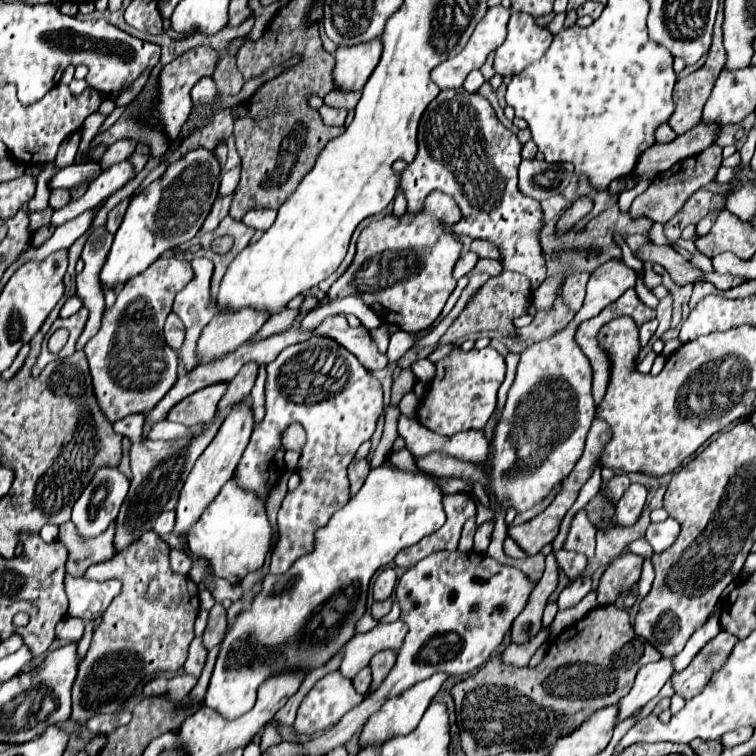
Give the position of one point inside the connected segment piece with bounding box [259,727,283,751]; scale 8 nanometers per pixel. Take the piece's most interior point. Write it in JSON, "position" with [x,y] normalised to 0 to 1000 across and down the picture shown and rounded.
{"position":[357,975]}

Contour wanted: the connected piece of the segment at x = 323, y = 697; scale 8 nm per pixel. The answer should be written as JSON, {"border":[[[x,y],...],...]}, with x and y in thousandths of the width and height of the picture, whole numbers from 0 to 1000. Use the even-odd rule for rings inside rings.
{"border":[[[448,888],[435,890],[419,901],[419,906],[401,925],[388,962],[393,970],[403,972],[430,967],[478,927],[480,922],[470,914],[462,898],[456,898]]]}

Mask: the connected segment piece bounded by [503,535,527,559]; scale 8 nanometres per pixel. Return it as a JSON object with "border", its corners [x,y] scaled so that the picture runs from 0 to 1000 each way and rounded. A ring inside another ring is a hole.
{"border":[[[671,708],[668,710],[668,721],[665,721],[665,726],[668,726],[668,734],[673,734],[673,737],[684,737],[684,739],[694,739],[697,734],[694,734],[694,729]]]}

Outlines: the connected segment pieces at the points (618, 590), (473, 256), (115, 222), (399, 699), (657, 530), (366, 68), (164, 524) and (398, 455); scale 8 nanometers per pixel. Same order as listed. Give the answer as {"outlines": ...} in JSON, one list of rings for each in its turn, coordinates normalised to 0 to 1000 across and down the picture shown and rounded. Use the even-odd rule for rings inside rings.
{"outlines":[[[[840,731],[821,734],[811,739],[806,753],[798,758],[790,779],[790,795],[792,800],[813,798],[813,792],[827,784],[835,774],[840,774],[848,763],[848,747],[851,739]]],[[[626,332],[618,333],[618,337],[612,337],[612,340],[610,340],[610,343],[607,343],[607,345],[602,349],[599,366],[603,370],[607,370],[610,366],[618,364],[618,361],[628,353],[631,343],[634,343],[634,337],[631,337],[631,335],[626,335]]],[[[163,263],[152,276],[147,276],[147,279],[144,279],[144,284],[142,284],[142,303],[144,303],[147,308],[152,308],[152,306],[157,303],[157,298],[160,298],[160,292],[163,292],[163,284],[165,284],[168,271],[171,271],[171,263]]],[[[575,890],[573,896],[541,909],[538,914],[528,917],[525,922],[515,922],[504,938],[499,943],[493,943],[493,948],[488,948],[488,954],[483,956],[480,962],[480,970],[478,970],[478,988],[485,988],[488,983],[499,983],[499,985],[507,985],[515,975],[522,975],[522,972],[536,972],[541,970],[560,948],[562,938],[567,935],[567,930],[573,927],[573,922],[578,919],[578,914],[583,911],[583,906],[589,903],[589,890]]],[[[882,684],[874,692],[861,692],[858,694],[856,716],[858,716],[858,721],[864,724],[866,731],[874,731],[874,729],[885,726],[893,718],[893,713],[898,710],[898,700],[901,700],[898,692],[893,687]]],[[[499,49],[499,54],[485,54],[483,60],[446,62],[446,86],[440,97],[443,115],[456,120],[478,120],[504,78],[504,65],[504,49]]],[[[218,676],[208,684],[205,689],[205,702],[208,705],[226,705],[229,702],[229,694],[231,694],[231,676]]],[[[538,594],[520,597],[517,602],[515,602],[515,610],[517,610],[525,620],[536,620],[536,623],[552,620],[552,618],[549,618],[549,610],[546,610],[546,602],[544,602]]]]}

